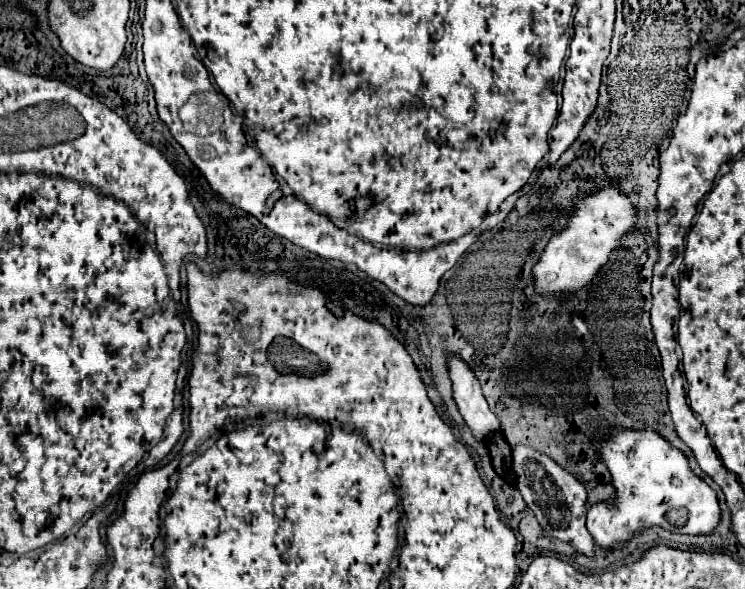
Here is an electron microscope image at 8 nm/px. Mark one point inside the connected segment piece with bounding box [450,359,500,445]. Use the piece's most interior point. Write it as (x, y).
(473, 407)

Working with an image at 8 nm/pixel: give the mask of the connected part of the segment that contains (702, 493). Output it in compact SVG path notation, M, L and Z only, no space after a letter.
M630 429L614 431L614 435L608 441L600 443L598 455L608 465L616 489L616 497L612 501L598 503L588 509L586 525L598 547L612 551L648 527L662 527L666 531L682 533L682 535L710 535L720 525L722 511L714 489L708 487L700 477L696 477L690 471L686 457L666 439L654 435L654 431L630 431Z

